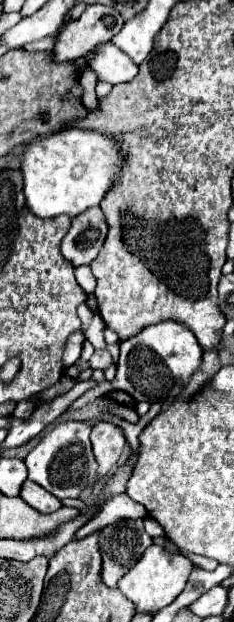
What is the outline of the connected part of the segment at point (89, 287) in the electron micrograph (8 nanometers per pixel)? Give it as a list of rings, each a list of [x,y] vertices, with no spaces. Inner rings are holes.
[[[81,265],[81,267],[75,267],[75,277],[77,277],[77,283],[85,289],[85,293],[93,293],[95,291],[95,277],[91,273],[91,267],[89,265]]]

